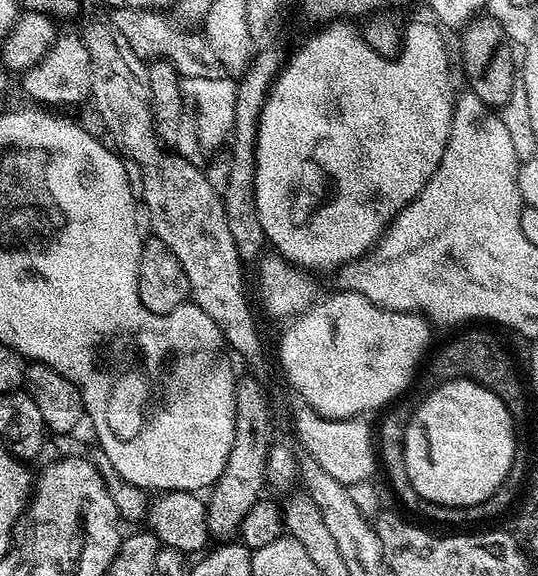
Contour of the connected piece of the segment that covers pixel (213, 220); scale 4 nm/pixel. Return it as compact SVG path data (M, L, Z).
M110 20L91 21L81 30L85 47L89 47L89 63L91 64L91 96L95 101L95 109L111 136L110 144L126 159L140 165L144 177L144 193L141 205L147 208L147 217L151 220L150 232L185 267L185 279L189 279L191 288L190 300L223 332L223 340L232 350L236 349L251 364L250 372L264 383L270 382L271 369L266 365L267 357L263 354L263 341L259 338L259 329L255 326L255 317L251 314L251 305L247 302L247 293L243 290L243 269L245 263L237 255L237 247L233 243L233 235L229 231L229 223L225 220L225 207L220 190L209 183L206 172L191 161L186 161L174 151L168 151L160 141L151 110L151 92L147 78L147 65L129 47L129 39L121 35L110 23Z

